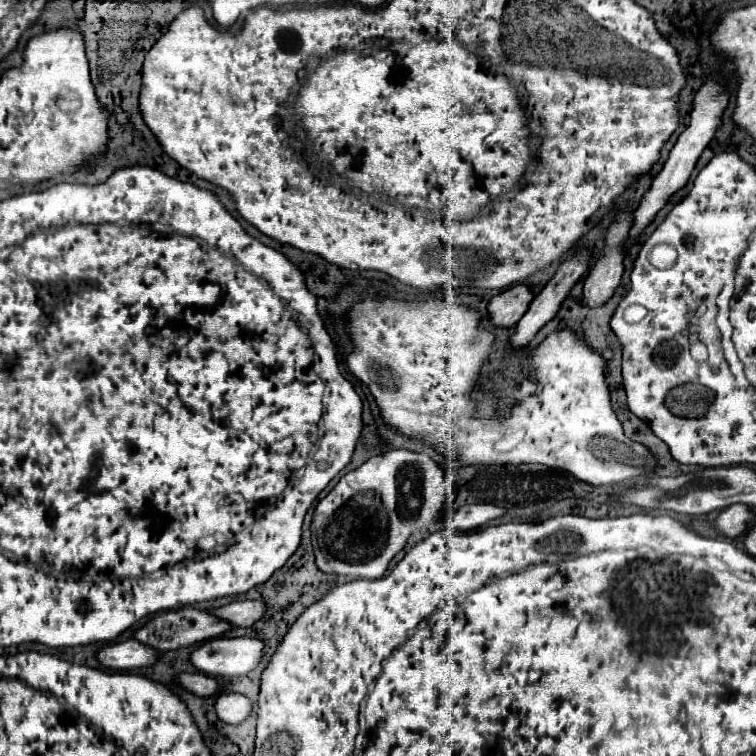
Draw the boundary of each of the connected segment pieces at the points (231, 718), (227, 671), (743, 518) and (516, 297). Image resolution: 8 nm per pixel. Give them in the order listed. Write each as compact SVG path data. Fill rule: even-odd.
M221 694L215 702L215 712L225 724L239 724L251 712L251 702L241 694Z
M211 638L191 652L191 664L207 676L243 676L255 670L263 642L255 638Z
M745 504L729 506L715 518L715 530L725 538L739 538L747 530L747 524L753 520L753 516L755 514L751 514Z
M515 284L511 288L507 288L505 292L497 294L491 302L489 302L489 314L491 320L497 326L513 326L521 320L521 316L525 314L525 310L529 308L529 302L533 300L531 288L523 286L523 284Z

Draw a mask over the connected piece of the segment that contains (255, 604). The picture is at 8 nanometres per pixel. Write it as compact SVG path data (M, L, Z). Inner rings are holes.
M235 600L235 602L229 602L227 606L211 608L207 612L219 616L219 620L227 620L233 628L239 628L239 626L247 628L263 616L263 610L265 610L265 604L259 600L243 600L243 602Z

